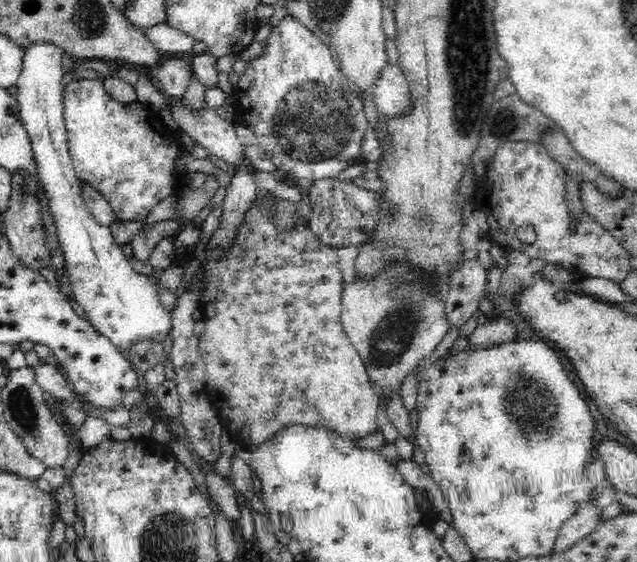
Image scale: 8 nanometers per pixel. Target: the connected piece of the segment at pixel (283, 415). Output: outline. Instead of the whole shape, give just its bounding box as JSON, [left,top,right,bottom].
[198,193,380,446]

